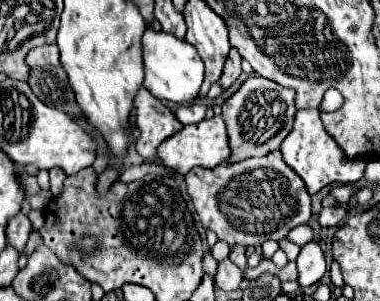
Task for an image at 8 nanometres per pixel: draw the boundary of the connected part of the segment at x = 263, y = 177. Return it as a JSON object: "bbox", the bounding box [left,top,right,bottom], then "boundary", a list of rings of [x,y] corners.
{"bbox":[185,150,311,246],"boundary":[[[277,150],[263,158],[219,164],[213,170],[193,168],[185,182],[203,228],[213,230],[229,246],[255,246],[265,240],[281,240],[291,228],[307,224],[311,218],[311,196],[305,190],[305,182],[283,162]]]}

